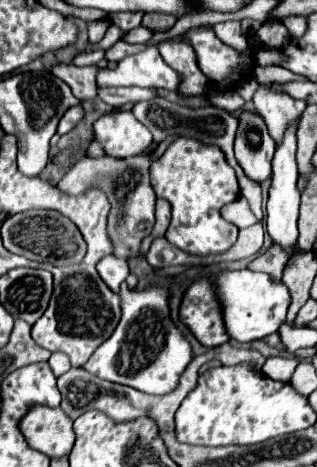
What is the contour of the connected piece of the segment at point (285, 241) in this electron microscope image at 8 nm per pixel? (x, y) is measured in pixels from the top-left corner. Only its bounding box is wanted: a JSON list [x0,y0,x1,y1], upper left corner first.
[266,130,300,256]

